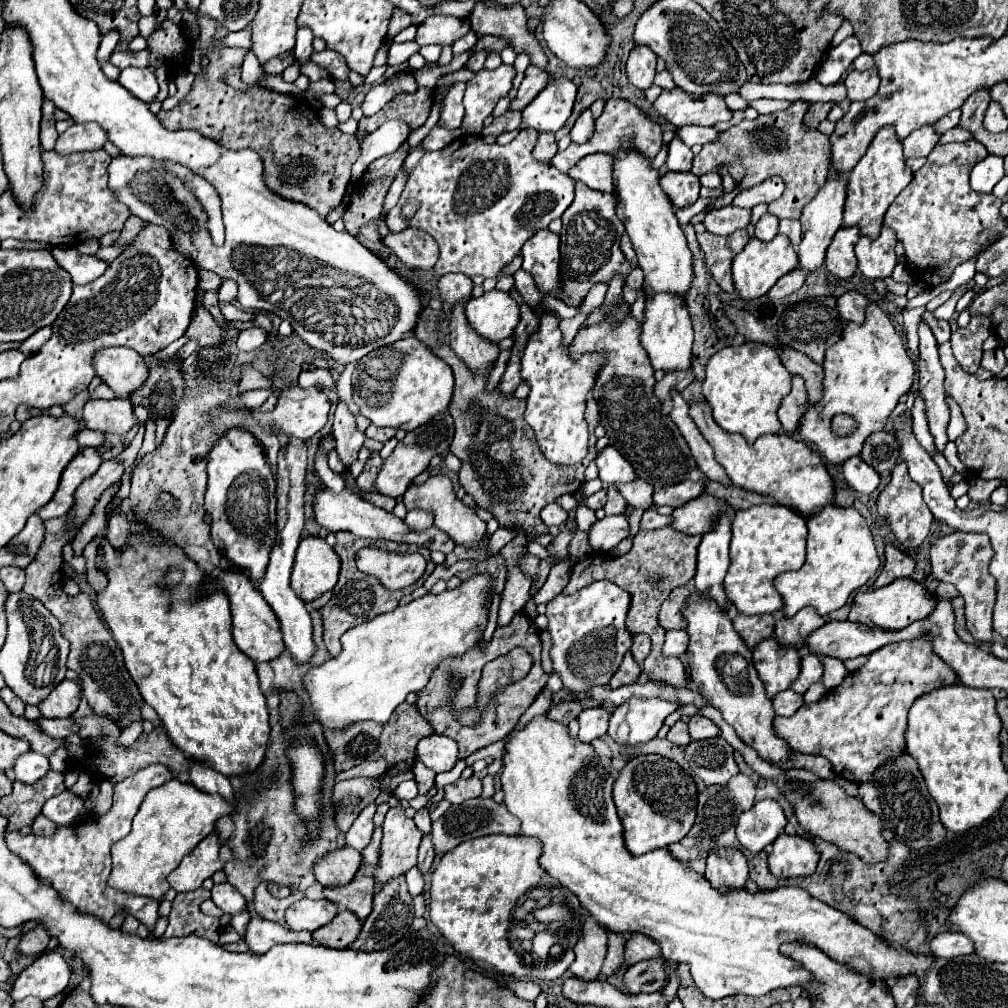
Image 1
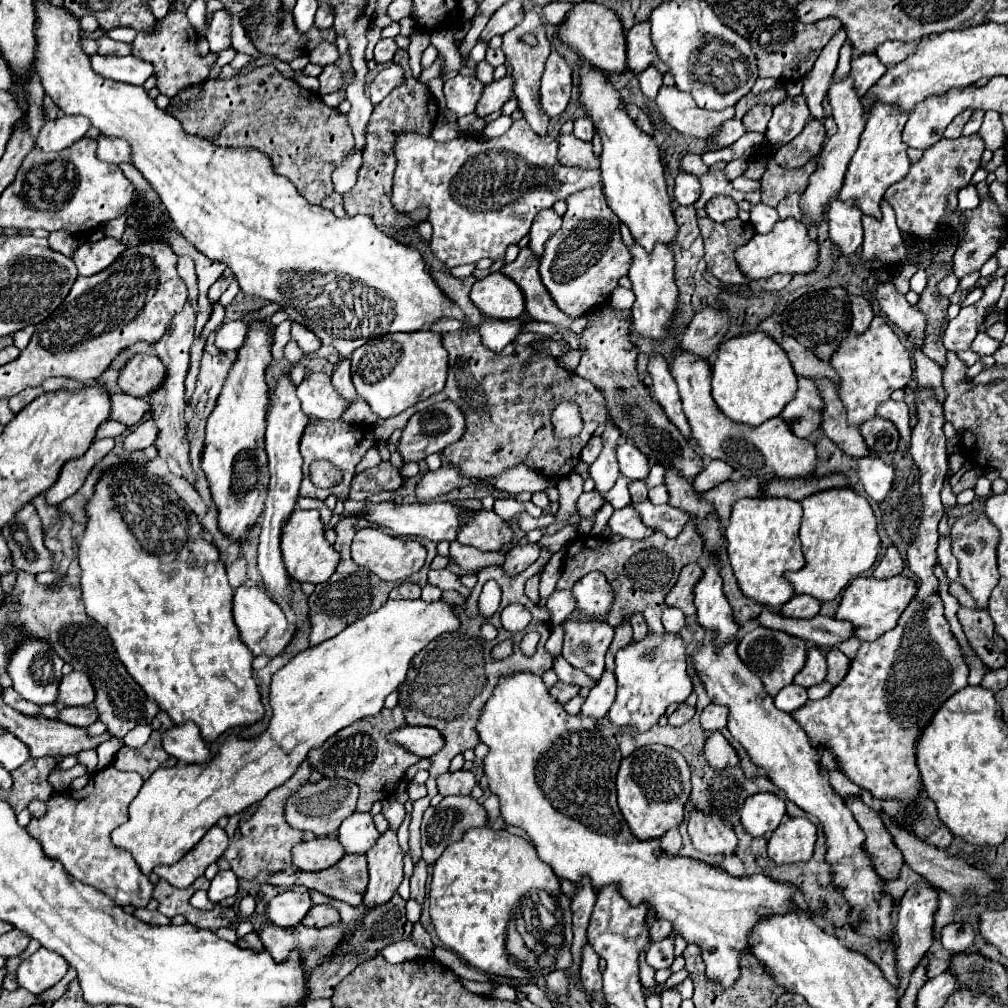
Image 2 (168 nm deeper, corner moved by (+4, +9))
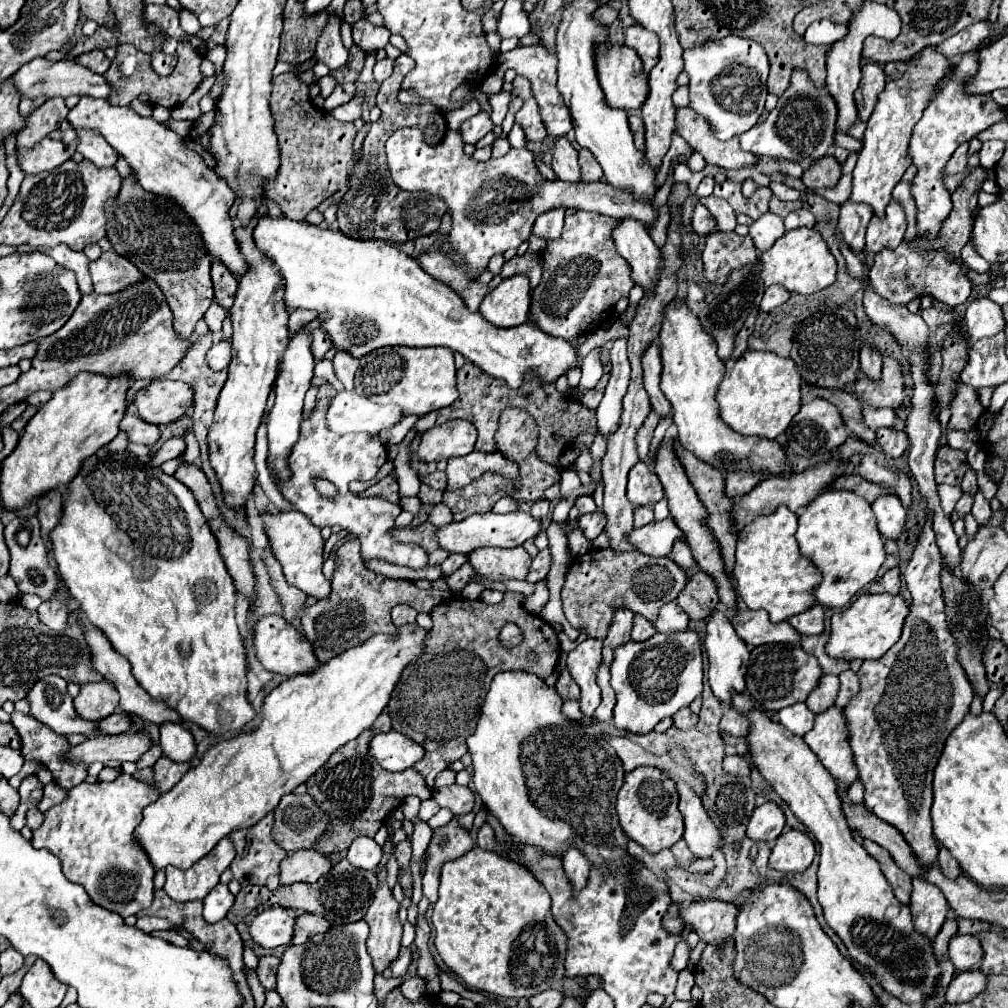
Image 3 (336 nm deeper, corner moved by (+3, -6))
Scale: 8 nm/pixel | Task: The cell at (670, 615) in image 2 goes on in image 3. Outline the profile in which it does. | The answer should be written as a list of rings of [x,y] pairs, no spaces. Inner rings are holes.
[[[673,601],[673,603],[667,603],[667,605],[659,611],[659,619],[657,619],[655,627],[657,627],[659,633],[669,635],[669,633],[675,633],[675,631],[685,631],[685,629],[687,629],[687,623],[689,623],[687,615],[685,615],[685,613],[677,607],[677,603]]]

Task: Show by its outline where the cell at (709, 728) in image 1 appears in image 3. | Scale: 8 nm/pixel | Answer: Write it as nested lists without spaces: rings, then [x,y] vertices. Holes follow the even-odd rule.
[[[729,709],[729,711],[723,715],[723,719],[721,719],[721,723],[719,723],[719,729],[721,729],[723,733],[733,735],[733,737],[743,737],[743,735],[747,733],[747,729],[749,729],[749,721],[747,721],[745,715],[741,715],[739,711]]]

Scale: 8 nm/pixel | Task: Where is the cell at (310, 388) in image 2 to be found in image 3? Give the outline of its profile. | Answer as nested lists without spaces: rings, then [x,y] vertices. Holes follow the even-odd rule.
[[[355,391],[337,393],[325,411],[327,425],[333,433],[345,435],[355,431],[365,431],[377,435],[379,431],[395,425],[403,419],[401,409],[393,405],[377,405]]]

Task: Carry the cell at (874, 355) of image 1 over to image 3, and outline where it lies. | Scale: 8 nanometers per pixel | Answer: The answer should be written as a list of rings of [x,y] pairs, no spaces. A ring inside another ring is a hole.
[[[883,355],[881,379],[875,381],[867,375],[857,375],[855,393],[861,405],[869,405],[875,409],[893,407],[897,409],[905,401],[905,383],[903,383],[903,367],[891,355]]]

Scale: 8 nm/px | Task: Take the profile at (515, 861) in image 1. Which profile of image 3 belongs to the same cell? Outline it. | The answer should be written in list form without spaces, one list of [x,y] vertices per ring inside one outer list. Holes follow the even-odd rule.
[[[473,847],[459,859],[443,865],[441,883],[439,883],[439,899],[433,907],[433,917],[431,917],[433,927],[435,927],[435,949],[445,961],[445,965],[453,973],[457,973],[467,985],[485,993],[493,993],[497,997],[521,999],[521,997],[533,997],[545,989],[561,989],[563,979],[565,979],[565,949],[567,947],[553,945],[561,955],[553,955],[551,973],[547,967],[537,969],[537,979],[529,981],[529,985],[525,985],[525,981],[515,981],[509,969],[513,941],[517,939],[525,925],[543,923],[549,911],[551,911],[551,897],[547,889],[537,881],[537,877],[533,877],[533,873],[527,867],[513,863],[509,857],[503,857],[497,851],[483,851],[479,847]]]

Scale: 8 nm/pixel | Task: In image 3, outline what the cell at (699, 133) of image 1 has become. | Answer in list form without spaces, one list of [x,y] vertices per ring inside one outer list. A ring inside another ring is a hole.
[[[797,71],[797,75],[793,75],[791,79],[789,91],[785,91],[779,97],[777,107],[767,115],[765,123],[741,133],[739,141],[741,147],[749,153],[767,155],[773,159],[797,161],[805,169],[809,167],[809,163],[813,163],[813,159],[821,159],[821,155],[827,155],[829,145],[833,145],[835,121],[837,121],[837,107],[833,99],[829,99],[827,89],[823,87],[821,91],[815,91],[805,71]]]

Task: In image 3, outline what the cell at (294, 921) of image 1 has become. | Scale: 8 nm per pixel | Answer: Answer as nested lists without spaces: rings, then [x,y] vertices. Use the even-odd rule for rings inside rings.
[[[271,907],[259,913],[249,925],[249,935],[261,947],[273,949],[279,945],[289,945],[293,939],[297,911],[285,907]]]

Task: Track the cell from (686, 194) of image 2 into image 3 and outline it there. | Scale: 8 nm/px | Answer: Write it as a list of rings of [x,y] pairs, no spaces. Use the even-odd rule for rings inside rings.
[[[697,203],[697,205],[695,205],[691,225],[693,225],[693,231],[695,231],[699,237],[707,235],[707,233],[709,233],[709,231],[713,231],[713,227],[715,227],[713,217],[709,215],[709,211],[707,211],[707,209],[705,209],[701,203]]]

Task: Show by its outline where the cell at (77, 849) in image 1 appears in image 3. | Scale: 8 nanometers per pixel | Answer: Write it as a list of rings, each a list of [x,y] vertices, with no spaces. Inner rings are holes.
[[[161,757],[153,765],[157,789],[135,781],[127,773],[121,773],[111,783],[81,783],[69,789],[69,797],[63,803],[45,813],[45,821],[33,831],[31,843],[33,847],[51,849],[61,861],[63,875],[71,883],[83,885],[97,905],[119,913],[123,919],[137,915],[153,901],[155,871],[149,867],[149,859],[145,859],[141,847],[133,843],[133,831],[141,823],[141,811],[157,801],[161,793],[169,791],[189,767],[191,765],[173,763],[171,759]]]

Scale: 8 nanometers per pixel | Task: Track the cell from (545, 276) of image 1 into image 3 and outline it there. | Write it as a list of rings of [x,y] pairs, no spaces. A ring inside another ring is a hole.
[[[547,211],[545,215],[537,217],[537,223],[533,225],[533,235],[549,241],[549,239],[557,239],[563,231],[563,217],[565,211]]]

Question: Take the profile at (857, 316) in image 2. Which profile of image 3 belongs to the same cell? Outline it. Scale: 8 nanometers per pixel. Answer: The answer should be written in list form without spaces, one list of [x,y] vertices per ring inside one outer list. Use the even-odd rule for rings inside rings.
[[[863,343],[861,351],[859,351],[859,359],[861,359],[861,373],[869,375],[871,379],[879,379],[879,375],[881,375],[881,355],[877,353],[877,349],[871,347],[869,343]]]

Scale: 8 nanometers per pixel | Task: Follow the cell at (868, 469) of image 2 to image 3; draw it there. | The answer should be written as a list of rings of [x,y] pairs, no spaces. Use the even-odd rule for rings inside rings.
[[[883,493],[879,495],[873,503],[871,509],[877,519],[877,529],[885,539],[897,539],[903,533],[905,525],[905,507],[901,505],[899,497],[893,493]]]

